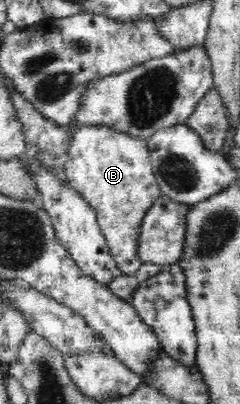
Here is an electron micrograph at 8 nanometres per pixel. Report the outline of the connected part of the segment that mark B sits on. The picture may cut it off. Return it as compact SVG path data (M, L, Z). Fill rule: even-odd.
M80 126L72 133L67 156L67 182L97 212L100 230L121 274L134 276L143 263L137 255L141 222L146 211L161 195L147 139L136 138L108 126Z

